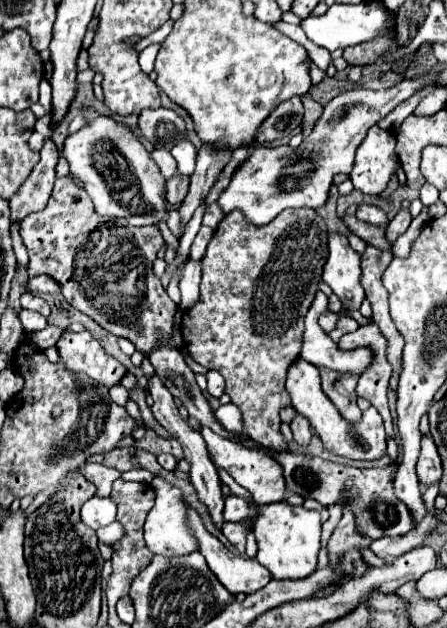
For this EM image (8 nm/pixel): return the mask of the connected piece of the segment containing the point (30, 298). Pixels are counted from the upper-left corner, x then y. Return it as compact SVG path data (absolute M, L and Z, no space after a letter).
M26 291L26 293L22 293L20 301L22 301L22 309L38 311L38 313L42 313L44 317L48 317L48 313L50 313L50 307L48 307L48 303L46 303L46 301L44 301L40 295L36 295L36 293L30 293L30 291Z

